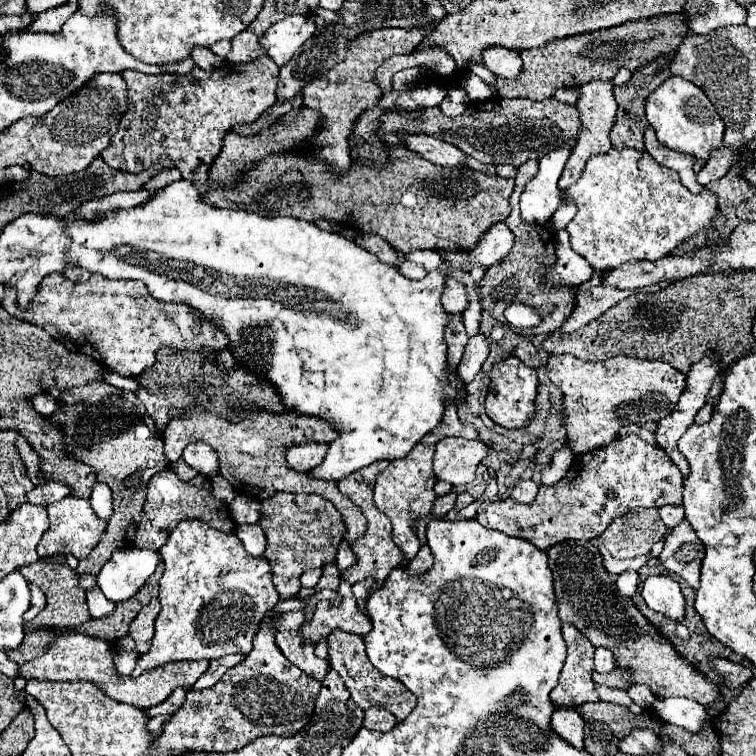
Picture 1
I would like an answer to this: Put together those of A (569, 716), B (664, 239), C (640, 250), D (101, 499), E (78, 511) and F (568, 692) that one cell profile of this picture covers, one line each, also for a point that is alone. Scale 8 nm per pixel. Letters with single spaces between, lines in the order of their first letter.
A
B C
D
E
F

